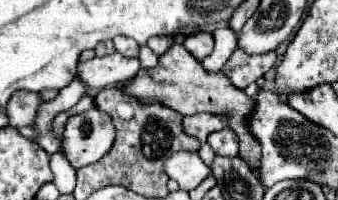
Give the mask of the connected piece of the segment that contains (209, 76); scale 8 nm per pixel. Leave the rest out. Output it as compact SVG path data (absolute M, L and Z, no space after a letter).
M174 44L164 56L160 56L158 66L140 70L134 80L124 86L126 92L132 92L142 102L162 102L180 114L194 114L194 112L210 112L228 118L228 128L238 136L240 142L240 158L248 164L252 172L260 168L260 144L248 130L248 120L256 110L256 102L244 94L244 90L230 84L230 80L222 72L206 72L202 64L182 46Z

